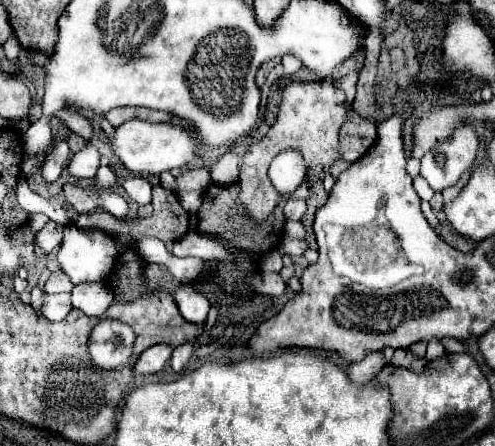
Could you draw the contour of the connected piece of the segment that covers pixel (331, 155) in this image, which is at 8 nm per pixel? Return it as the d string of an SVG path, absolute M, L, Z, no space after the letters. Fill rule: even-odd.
M324 78L316 82L290 82L282 92L282 104L276 122L270 126L268 134L260 142L248 146L248 152L244 154L244 164L240 168L238 202L244 206L246 214L252 220L264 222L278 204L276 190L272 188L266 174L272 158L278 152L282 152L284 148L296 148L302 152L308 166L326 166L328 162L338 160L338 132L348 110L344 104L344 92L336 90L332 80L334 78Z

